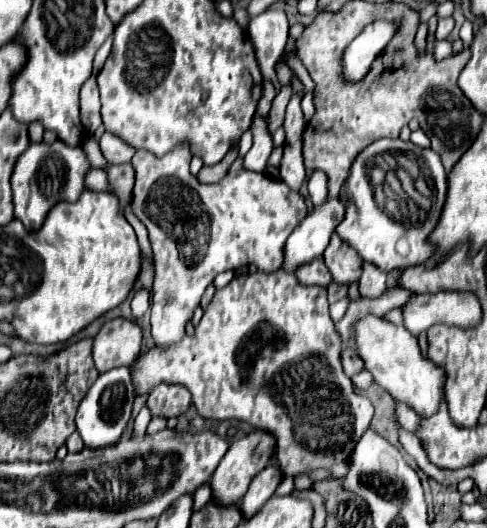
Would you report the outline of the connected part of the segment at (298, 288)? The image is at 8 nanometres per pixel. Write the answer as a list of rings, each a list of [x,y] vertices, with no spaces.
[[[282,270],[272,272],[272,274],[264,274],[264,272],[254,272],[254,274],[242,274],[236,276],[226,288],[216,290],[212,302],[208,304],[208,308],[204,310],[204,316],[200,320],[200,324],[196,326],[196,336],[194,338],[184,338],[180,344],[170,346],[166,350],[154,346],[146,356],[140,356],[134,366],[132,366],[132,376],[134,376],[134,386],[136,392],[150,392],[156,384],[166,382],[166,384],[178,384],[190,390],[192,394],[192,402],[198,410],[200,416],[204,418],[212,418],[212,420],[242,420],[248,422],[250,426],[258,426],[262,430],[270,430],[274,432],[276,440],[278,440],[278,462],[280,468],[286,476],[296,476],[296,474],[308,474],[308,470],[314,468],[330,468],[334,476],[344,476],[346,474],[346,460],[352,452],[352,448],[356,446],[356,442],[360,440],[360,436],[364,434],[364,430],[370,426],[370,418],[372,418],[372,404],[368,398],[358,396],[354,392],[354,384],[352,380],[344,374],[342,364],[340,364],[340,352],[342,352],[342,338],[336,332],[336,324],[330,318],[328,312],[328,292],[326,288],[318,288],[318,286],[302,286],[292,274],[286,274]]]

